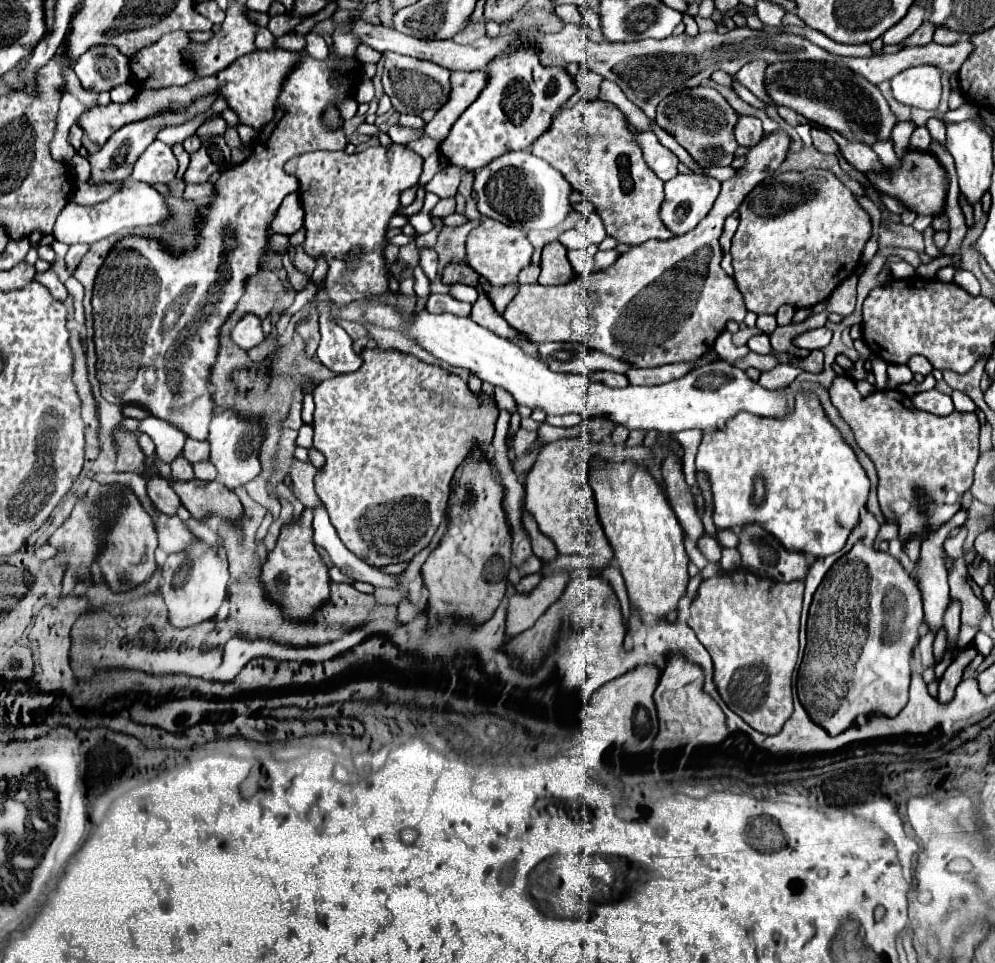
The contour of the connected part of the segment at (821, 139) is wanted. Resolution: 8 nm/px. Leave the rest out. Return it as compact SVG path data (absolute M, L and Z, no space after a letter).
M812 128L811 137L813 146L824 154L835 154L838 155L838 145L825 130L819 130Z

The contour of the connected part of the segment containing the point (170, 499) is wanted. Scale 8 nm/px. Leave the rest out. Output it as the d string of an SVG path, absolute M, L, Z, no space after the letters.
M158 475L148 479L148 495L150 495L152 503L156 505L156 509L166 515L176 515L178 507L182 505L180 497L174 493L170 483Z

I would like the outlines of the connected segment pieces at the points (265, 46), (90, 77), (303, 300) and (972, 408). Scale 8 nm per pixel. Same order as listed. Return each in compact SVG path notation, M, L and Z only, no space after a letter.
M260 27L257 32L257 36L255 39L255 45L257 49L260 50L270 50L275 49L274 47L274 39L275 37L268 30L267 27Z
M92 47L78 59L74 71L84 89L102 93L130 79L128 65L128 57L124 57L116 47Z
M309 280L304 289L297 292L295 301L287 309L289 310L289 314L294 315L296 312L303 309L306 305L315 299L316 293L318 293L318 287L316 287L316 284L312 280Z
M954 391L952 393L952 401L954 401L954 409L958 413L976 413L976 405L972 403L972 399L968 399L966 395Z

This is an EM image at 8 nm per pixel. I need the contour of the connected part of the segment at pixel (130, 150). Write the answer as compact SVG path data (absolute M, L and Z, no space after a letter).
M208 95L208 97L200 97L196 99L184 113L162 113L162 115L156 115L156 117L150 117L150 119L144 119L144 121L136 121L136 123L130 123L130 125L124 125L120 131L116 131L108 141L106 145L88 155L88 161L92 165L92 175L90 175L90 183L92 185L104 185L104 183L118 183L118 181L124 181L130 177L132 173L132 167L136 163L136 159L142 155L142 151L156 139L156 133L168 125L182 125L186 123L188 119L192 119L194 115L198 115L200 111L206 111L212 103L214 103L214 95Z

